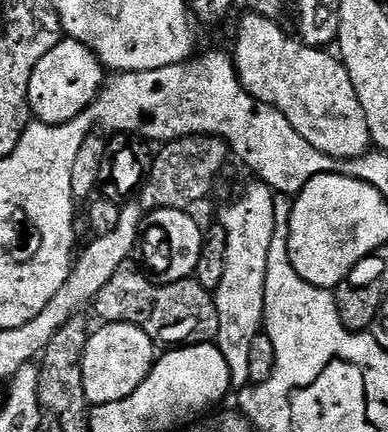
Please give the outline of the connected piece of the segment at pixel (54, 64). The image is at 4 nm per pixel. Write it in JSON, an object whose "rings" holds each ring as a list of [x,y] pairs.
{"rings":[[[61,38],[60,43],[54,45],[38,65],[34,65],[28,90],[28,110],[39,122],[50,125],[65,123],[78,117],[78,113],[94,102],[105,82],[106,68],[96,52],[77,39]]]}

